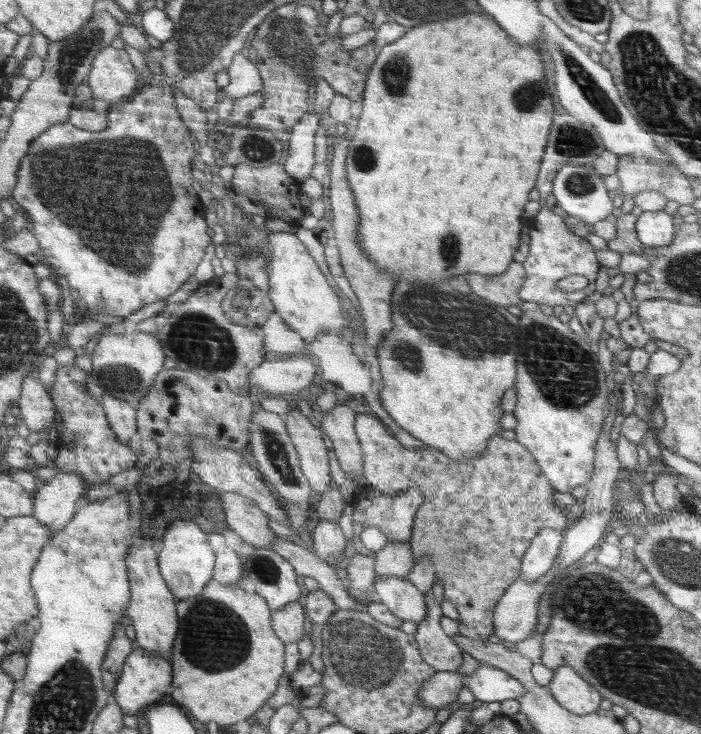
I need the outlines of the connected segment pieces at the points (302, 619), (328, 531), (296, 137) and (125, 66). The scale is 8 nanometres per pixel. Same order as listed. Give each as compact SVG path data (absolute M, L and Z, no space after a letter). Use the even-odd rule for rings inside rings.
M288 602L284 608L272 612L273 630L286 644L298 642L308 633L308 621L300 602Z
M321 520L313 531L314 556L324 561L342 556L347 540L338 523Z
M308 112L294 125L290 133L290 146L284 169L290 173L290 177L296 179L298 184L310 177L314 160L314 137L318 127L324 122L320 114Z
M110 46L94 57L87 83L93 99L104 100L110 106L126 100L140 86L128 54Z

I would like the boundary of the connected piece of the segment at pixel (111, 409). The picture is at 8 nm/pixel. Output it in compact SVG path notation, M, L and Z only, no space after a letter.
M104 395L102 408L106 410L106 418L109 420L116 438L122 444L129 444L130 438L137 433L136 407L124 400Z

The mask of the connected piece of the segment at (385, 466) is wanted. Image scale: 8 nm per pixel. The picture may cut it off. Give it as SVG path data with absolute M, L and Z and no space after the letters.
M364 413L358 414L355 417L355 433L360 443L360 449L362 449L362 461L364 461L362 471L364 471L364 477L368 480L368 484L376 488L380 494L386 494L386 496L396 496L396 494L400 494L402 490L408 490L408 488L418 488L418 490L422 492L424 502L423 505L418 507L414 534L411 535L410 540L412 556L414 556L415 561L418 561L418 558L422 558L422 556L426 556L426 558L432 560L432 564L434 564L435 567L435 574L443 582L443 600L452 602L454 608L456 608L456 612L458 612L459 634L470 638L470 640L482 640L482 642L493 639L494 609L509 586L519 578L522 559L530 548L530 542L542 529L552 529L563 533L566 529L570 528L566 514L562 514L562 508L556 506L556 502L554 502L554 486L549 481L549 478L546 477L546 474L540 472L537 459L533 457L530 450L526 449L526 446L516 441L516 439L509 440L504 437L500 438L500 436L494 436L494 438L486 444L486 450L482 450L478 458L470 458L470 460L466 460L466 458L454 460L454 458L446 456L441 450L428 445L424 445L424 447L420 447L419 449L406 448L392 435L381 420L378 420L378 417Z

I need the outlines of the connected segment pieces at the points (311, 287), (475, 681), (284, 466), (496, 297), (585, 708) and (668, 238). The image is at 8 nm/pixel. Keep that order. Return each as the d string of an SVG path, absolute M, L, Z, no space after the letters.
M274 232L267 235L266 243L271 253L270 262L270 298L274 298L274 308L280 319L306 344L316 340L324 332L341 334L348 326L342 306L334 290L328 286L326 276L318 270L306 246L289 232Z
M478 661L480 667L470 675L462 675L464 686L483 702L502 702L524 695L524 686L508 673L488 663Z
M257 407L250 418L248 432L251 452L258 462L259 470L265 474L265 481L278 491L280 497L292 504L306 502L311 496L311 488L301 471L299 456L287 433L285 421L278 414Z
M514 262L506 273L498 277L470 274L470 278L466 280L470 282L470 286L474 286L476 294L482 295L482 298L487 298L498 307L508 309L524 302L518 292L527 282L527 271L520 262Z
M571 666L556 669L547 685L553 697L566 707L566 710L578 715L596 712L604 697Z
M664 210L643 212L637 216L635 228L640 243L646 247L669 246L676 234L673 215Z

